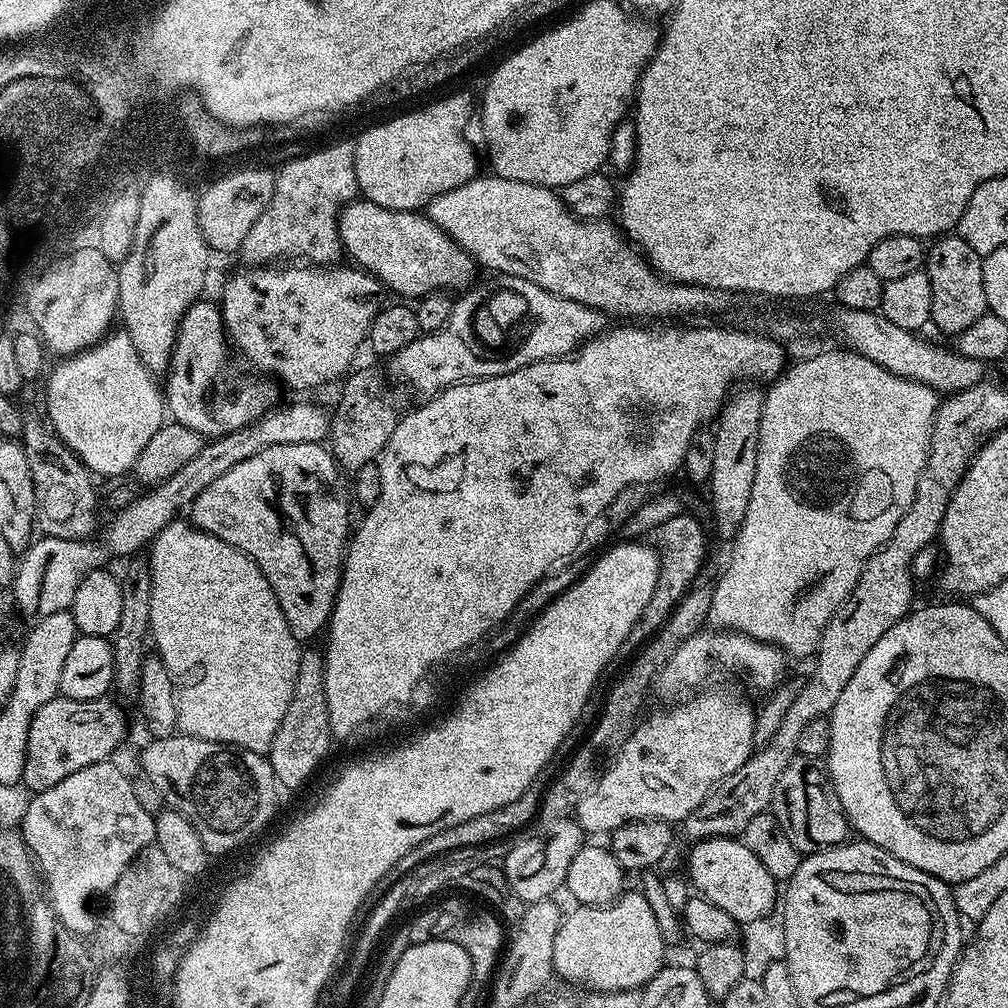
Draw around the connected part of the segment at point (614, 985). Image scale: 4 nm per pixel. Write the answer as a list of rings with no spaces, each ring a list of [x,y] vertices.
[[[640,890],[625,891],[619,900],[605,908],[573,907],[573,912],[565,915],[560,921],[560,929],[554,938],[553,973],[584,990],[594,992],[630,991],[643,989],[665,967],[664,951],[666,945],[662,931],[658,928],[650,905]]]

